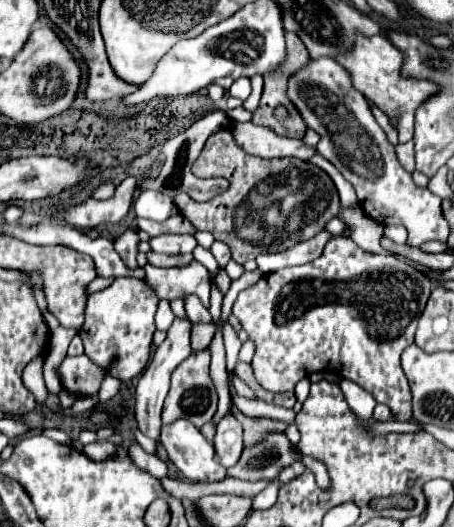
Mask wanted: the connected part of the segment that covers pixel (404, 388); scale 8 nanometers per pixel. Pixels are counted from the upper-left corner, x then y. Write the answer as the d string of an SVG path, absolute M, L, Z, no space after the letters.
M335 236L327 242L317 260L265 274L255 286L243 290L233 304L233 314L241 320L249 340L257 346L251 365L257 382L265 390L293 390L295 384L311 372L335 370L365 388L377 402L387 404L393 412L393 420L411 422L411 390L399 358L401 352L413 344L417 320L431 290L433 282L407 264L407 260L393 254L369 254L353 240Z

